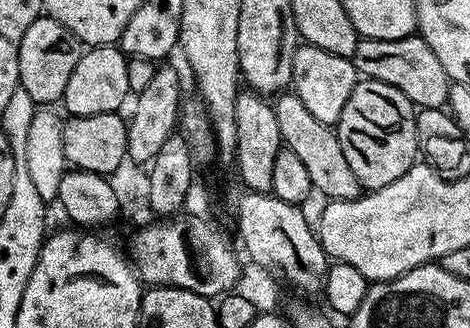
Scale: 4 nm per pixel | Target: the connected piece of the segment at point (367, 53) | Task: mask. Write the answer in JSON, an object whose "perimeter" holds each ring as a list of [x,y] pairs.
{"perimeter":[[[419,36],[402,40],[360,38],[351,60],[356,65],[357,75],[398,88],[398,92],[402,92],[402,96],[406,96],[412,105],[420,110],[442,110],[447,107],[450,79],[442,68],[438,56],[434,56],[430,44],[426,44],[424,38]]]}

